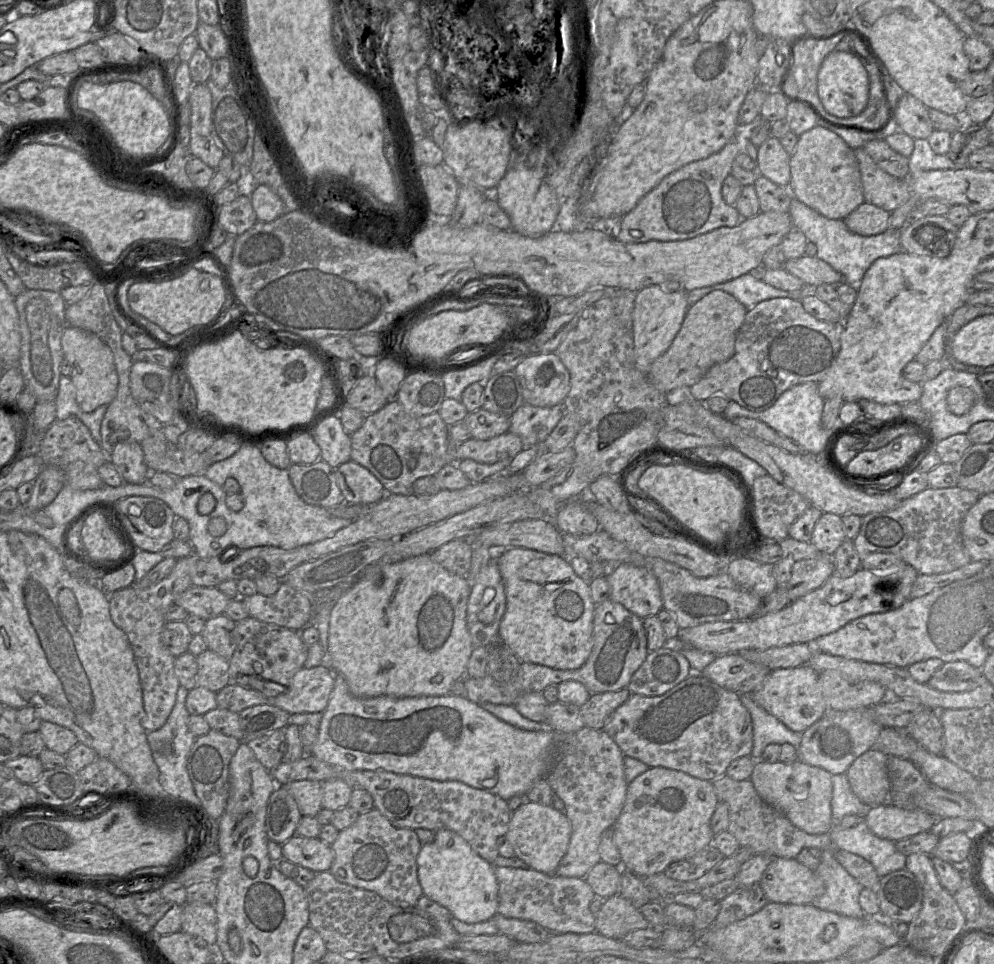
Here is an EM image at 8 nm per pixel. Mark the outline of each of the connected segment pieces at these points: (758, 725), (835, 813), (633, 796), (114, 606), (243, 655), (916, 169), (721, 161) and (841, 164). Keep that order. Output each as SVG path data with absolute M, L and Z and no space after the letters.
M738 694L742 704L750 713L753 731L753 749L751 757L759 760L769 744L790 744L799 752L802 734L787 728L780 720L760 707L751 694Z
M846 773L832 775L832 785L831 812L833 824L840 822L847 815L867 816L872 808L862 803L852 792Z
M663 767L649 768L628 785L623 809L613 826L622 867L647 878L713 844L711 818L718 803L712 781Z
M196 553L178 559L172 572L151 587L139 589L129 586L109 594L110 617L127 635L134 652L143 694L142 726L147 732L158 730L166 723L176 702L180 687L174 672L176 657L164 647L161 634L166 624L167 609L183 592L192 587L194 568L199 559Z
M248 616L235 622L236 649L229 661L232 681L240 675L260 677L288 688L293 676L304 667L308 646L300 632L265 623Z
M914 139L914 149L908 157L910 175L929 170L959 169L968 165L954 163L947 155L937 154L927 139Z
M742 134L718 152L688 163L664 177L620 219L617 239L623 243L685 240L719 227L735 227L741 219L747 219L742 218L734 205L728 205L721 194L723 181L730 175L741 150Z
M814 126L798 136L795 150L790 155L789 165L791 178L788 189L792 197L826 218L843 220L865 202L861 175L854 150L839 135L824 127Z

